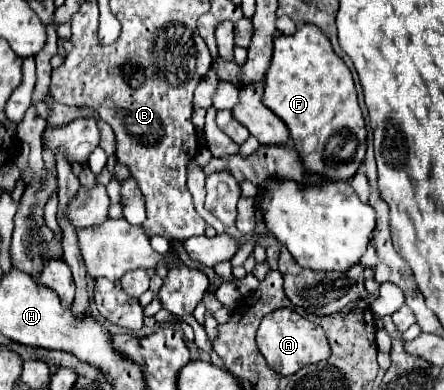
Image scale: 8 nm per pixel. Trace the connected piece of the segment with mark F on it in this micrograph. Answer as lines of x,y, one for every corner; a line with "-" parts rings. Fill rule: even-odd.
301,25
293,35
275,39
273,59
265,73
263,103
287,125
309,175
319,175
323,181
347,181
357,173
365,159
367,129
351,71
335,55
321,29
-
311,137
315,141
313,149
307,147

